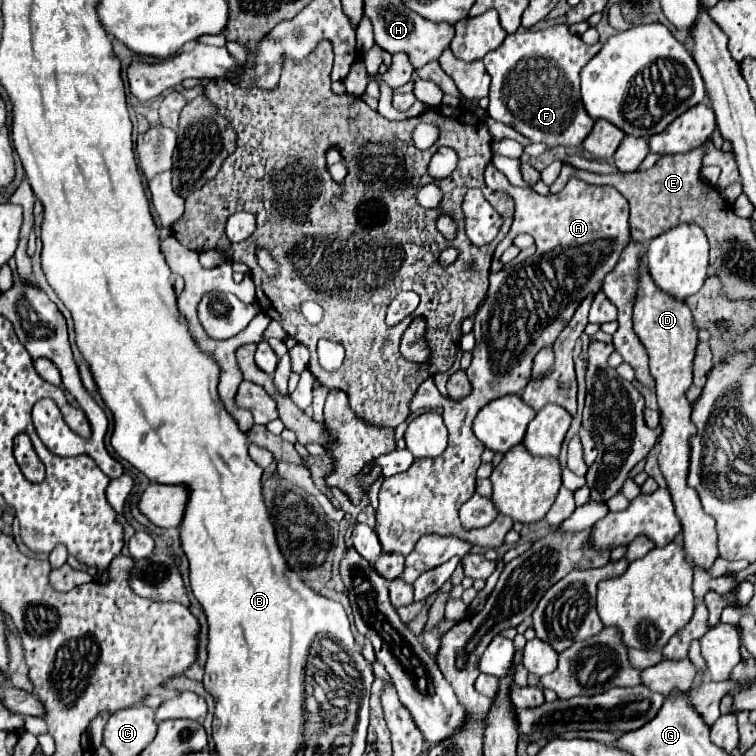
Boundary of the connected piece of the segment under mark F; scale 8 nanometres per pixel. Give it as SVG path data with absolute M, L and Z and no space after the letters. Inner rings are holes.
M552 25L538 31L516 31L504 39L504 43L490 51L484 57L484 65L488 75L492 77L490 83L490 105L488 115L500 123L514 127L518 133L528 137L532 143L546 143L548 147L564 145L564 147L578 147L592 131L594 119L586 115L584 103L580 99L580 69L602 49L602 43L586 45L578 35L570 33L568 25Z

